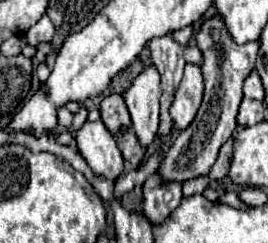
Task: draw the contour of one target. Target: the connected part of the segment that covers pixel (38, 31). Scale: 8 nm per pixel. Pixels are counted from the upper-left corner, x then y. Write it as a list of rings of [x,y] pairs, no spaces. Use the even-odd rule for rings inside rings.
[[[43,16],[35,26],[31,26],[31,28],[29,28],[29,32],[25,34],[25,40],[27,40],[27,44],[29,44],[29,46],[37,48],[39,44],[51,42],[53,34],[55,34],[55,28],[53,28],[51,20],[49,20],[47,16]]]

